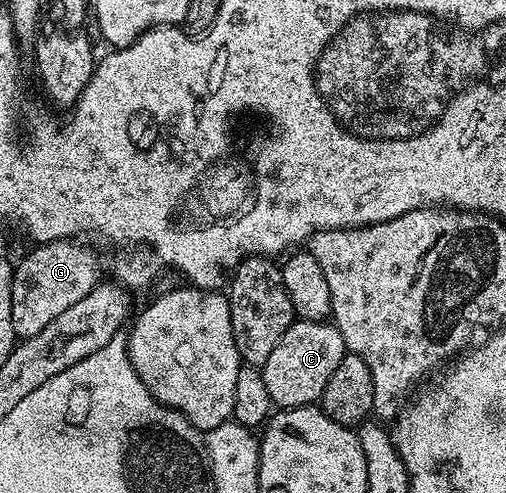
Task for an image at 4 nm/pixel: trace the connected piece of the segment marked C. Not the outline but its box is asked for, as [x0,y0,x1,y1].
[260,319,346,409]

